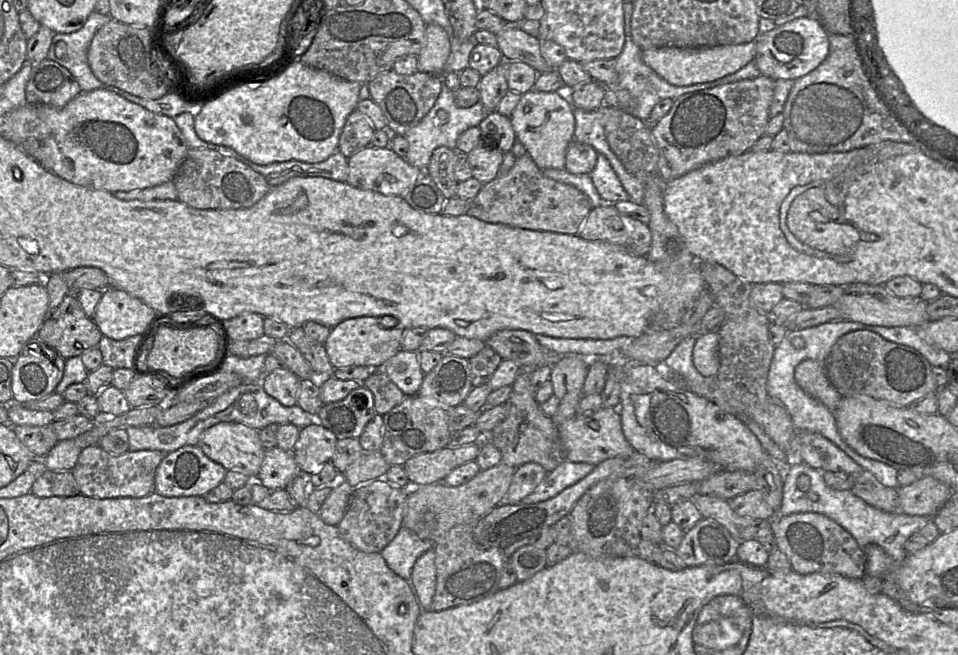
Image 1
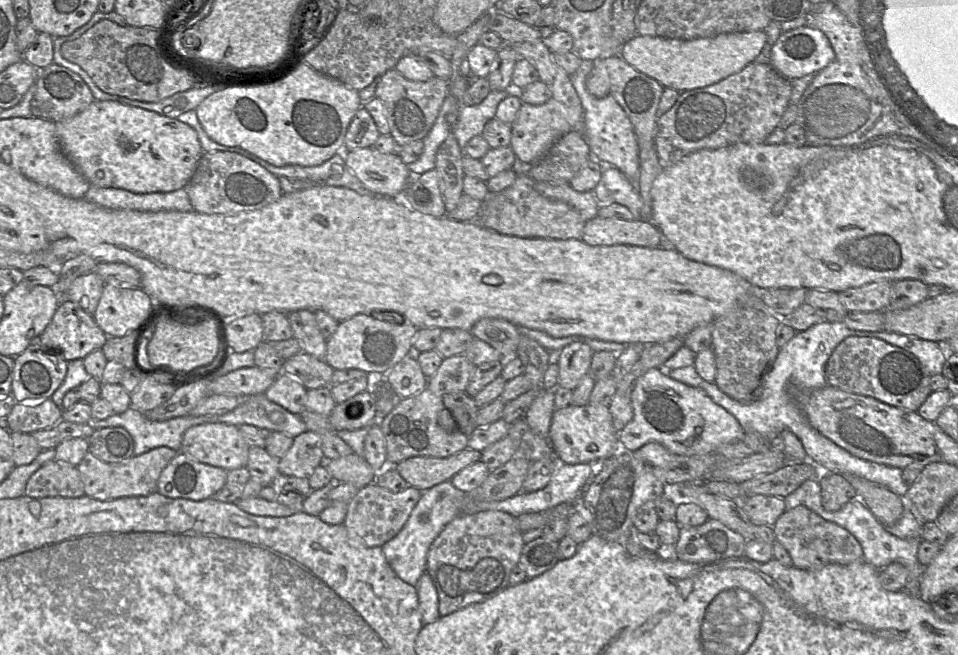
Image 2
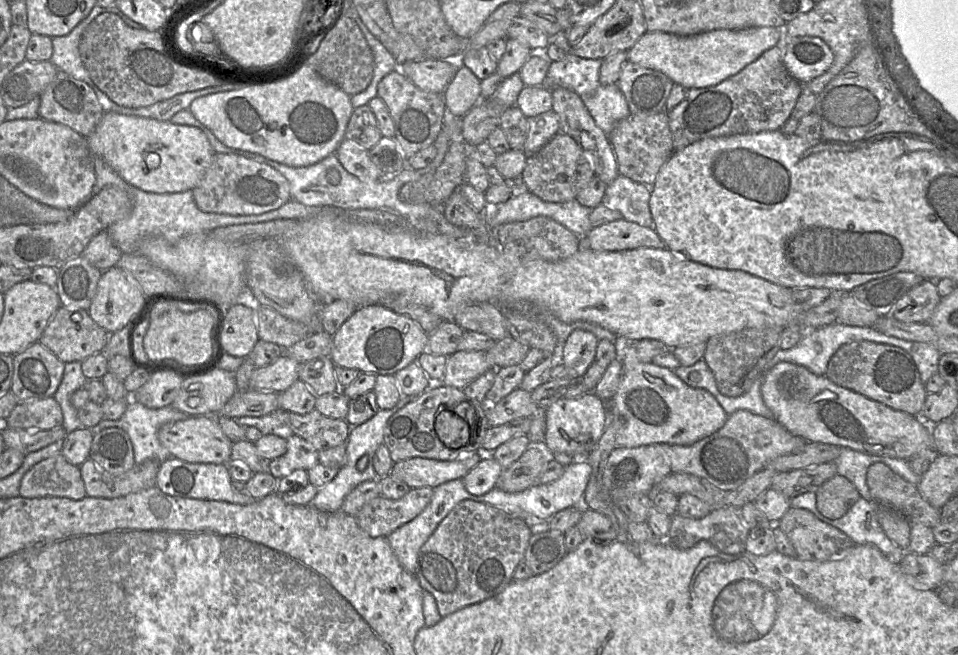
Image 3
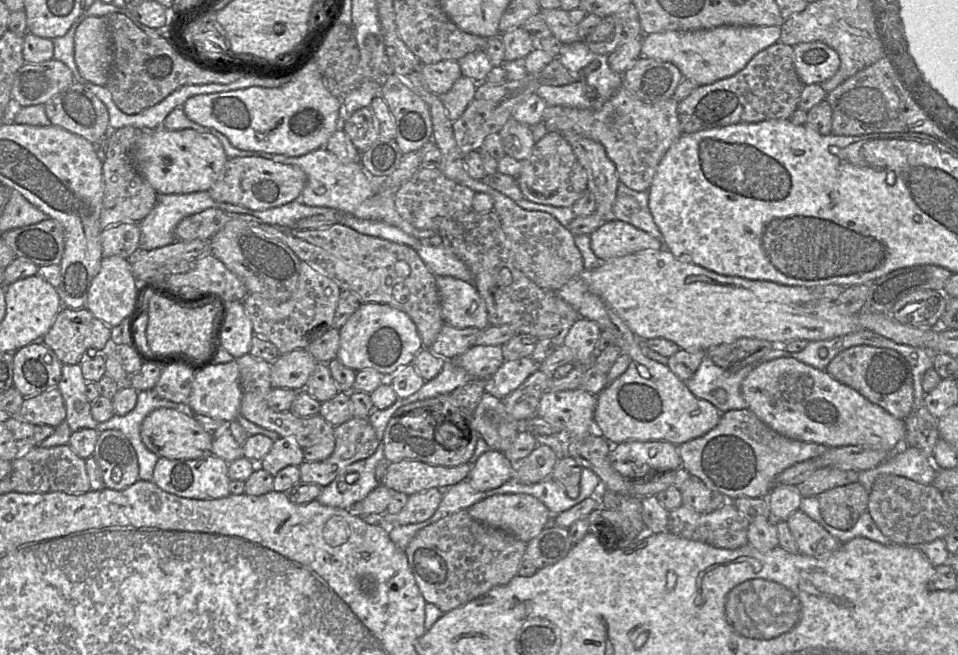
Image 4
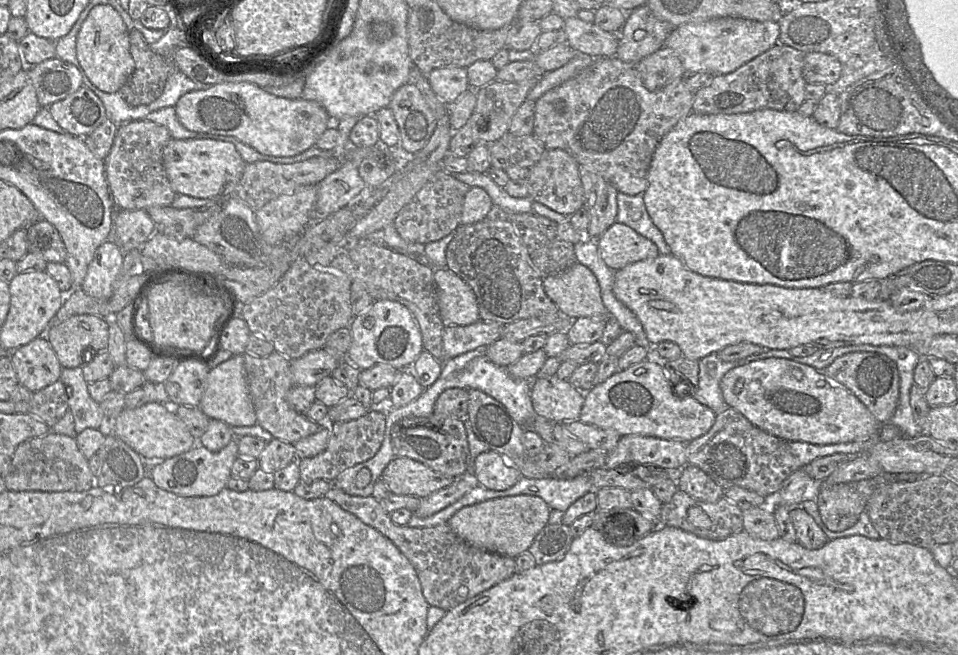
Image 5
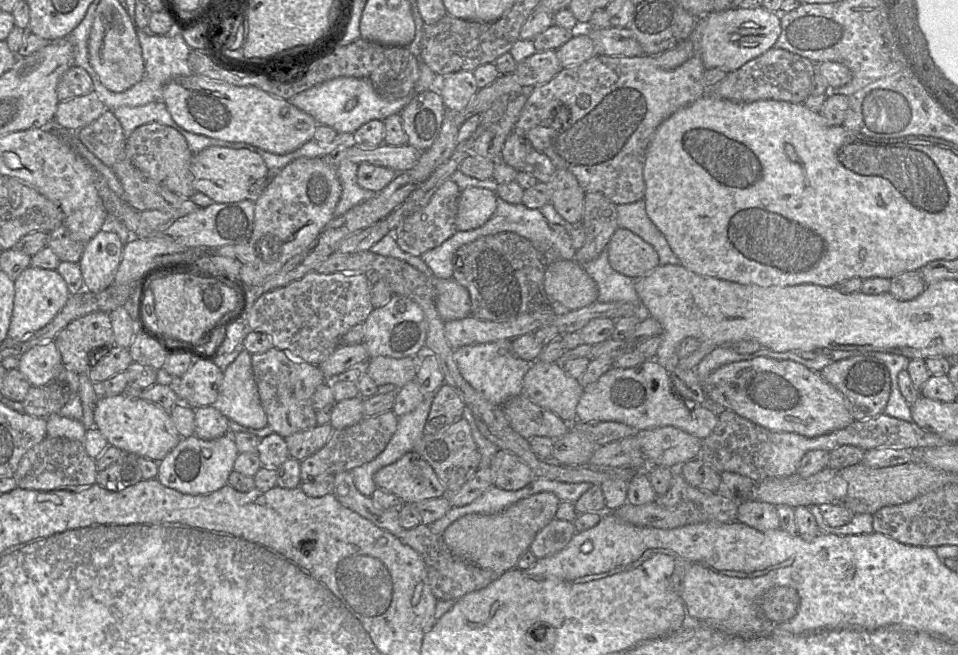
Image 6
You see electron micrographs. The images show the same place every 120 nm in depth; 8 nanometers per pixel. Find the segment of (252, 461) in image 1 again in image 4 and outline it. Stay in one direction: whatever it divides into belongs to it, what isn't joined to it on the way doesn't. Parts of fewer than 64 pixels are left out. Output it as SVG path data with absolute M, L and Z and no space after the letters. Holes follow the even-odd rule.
M158 408L154 410L143 420L140 436L146 448L159 458L189 460L212 455L213 437L202 428L187 409Z

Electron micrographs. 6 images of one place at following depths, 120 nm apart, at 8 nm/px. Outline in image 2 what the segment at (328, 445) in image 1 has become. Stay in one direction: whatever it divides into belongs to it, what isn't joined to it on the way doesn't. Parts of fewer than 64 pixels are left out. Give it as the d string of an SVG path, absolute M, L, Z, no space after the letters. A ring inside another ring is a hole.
M305 431L293 438L291 447L279 459L278 470L281 477L308 478L320 465L324 465L321 436Z

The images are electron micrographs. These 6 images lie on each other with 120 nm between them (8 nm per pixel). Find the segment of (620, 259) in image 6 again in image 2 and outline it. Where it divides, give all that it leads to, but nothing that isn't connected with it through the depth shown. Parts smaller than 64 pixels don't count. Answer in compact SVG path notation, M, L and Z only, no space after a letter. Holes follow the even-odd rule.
M596 216L583 228L582 240L591 246L631 245L658 248L661 232L651 220L626 221Z

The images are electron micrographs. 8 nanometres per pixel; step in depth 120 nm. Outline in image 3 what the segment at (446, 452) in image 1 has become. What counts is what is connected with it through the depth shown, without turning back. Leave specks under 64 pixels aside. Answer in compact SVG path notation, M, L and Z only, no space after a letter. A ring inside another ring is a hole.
M481 450L465 453L453 461L441 461L413 457L393 464L389 476L407 484L410 489L430 487L432 489L463 477L475 467L484 453Z

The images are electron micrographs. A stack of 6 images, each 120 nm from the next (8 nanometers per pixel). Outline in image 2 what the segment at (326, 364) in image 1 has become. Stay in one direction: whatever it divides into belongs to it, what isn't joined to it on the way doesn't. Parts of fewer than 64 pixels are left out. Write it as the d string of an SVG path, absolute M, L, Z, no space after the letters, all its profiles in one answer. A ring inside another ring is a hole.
M298 310L287 314L287 317L293 331L293 338L298 341L302 352L325 360L327 340L318 328L315 312Z

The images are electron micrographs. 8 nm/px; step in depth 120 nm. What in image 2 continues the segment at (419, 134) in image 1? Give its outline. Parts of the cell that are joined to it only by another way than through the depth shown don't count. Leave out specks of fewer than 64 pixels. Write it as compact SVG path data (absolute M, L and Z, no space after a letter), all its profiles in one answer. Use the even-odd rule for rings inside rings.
M491 90L487 97L477 105L466 106L456 97L448 94L441 106L439 114L436 118L434 125L427 134L423 141L423 152L419 159L409 165L408 168L413 177L435 169L436 152L447 137L453 134L462 149L466 146L468 141L474 136L481 135L485 124L495 117L498 104L509 94L511 91L507 90Z

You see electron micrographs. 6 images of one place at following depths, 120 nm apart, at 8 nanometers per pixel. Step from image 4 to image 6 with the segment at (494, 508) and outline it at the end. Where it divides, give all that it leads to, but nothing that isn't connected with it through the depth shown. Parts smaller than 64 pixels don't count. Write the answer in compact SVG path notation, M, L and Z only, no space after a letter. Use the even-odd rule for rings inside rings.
M539 492L493 515L462 516L445 529L442 538L456 558L482 569L503 573L516 567L519 557L529 549L536 534L555 518L559 503L555 494Z

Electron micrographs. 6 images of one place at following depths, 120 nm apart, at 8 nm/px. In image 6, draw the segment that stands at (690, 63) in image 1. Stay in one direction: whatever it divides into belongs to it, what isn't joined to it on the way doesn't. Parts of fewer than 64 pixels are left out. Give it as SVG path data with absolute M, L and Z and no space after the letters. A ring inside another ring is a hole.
M757 5L705 14L698 18L688 39L706 69L720 68L729 73L773 48L780 34L780 15Z

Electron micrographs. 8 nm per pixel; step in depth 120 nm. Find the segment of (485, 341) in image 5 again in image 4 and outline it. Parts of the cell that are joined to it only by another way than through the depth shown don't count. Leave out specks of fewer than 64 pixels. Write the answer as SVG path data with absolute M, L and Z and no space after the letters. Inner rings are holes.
M444 323L430 351L445 360L456 360L476 345L481 332L478 328L455 328Z

